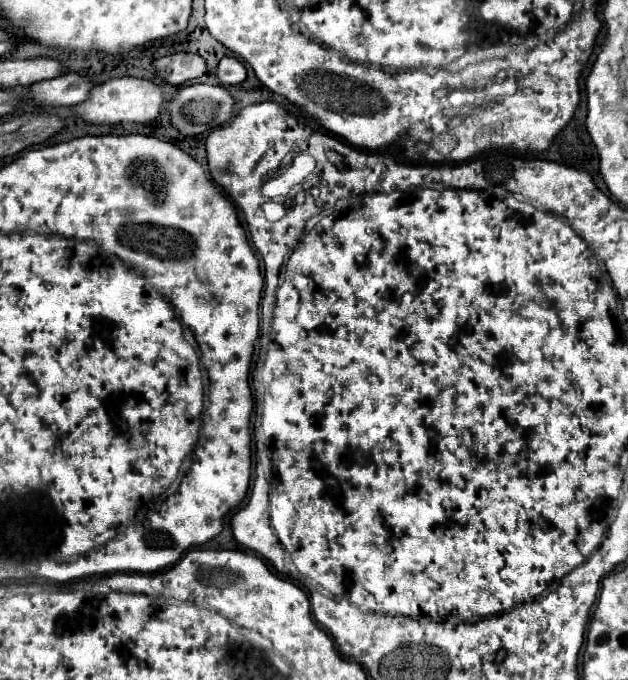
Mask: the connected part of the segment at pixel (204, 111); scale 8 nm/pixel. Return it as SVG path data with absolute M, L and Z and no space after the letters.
M195 82L189 86L181 86L177 96L167 102L167 112L171 116L171 124L185 136L197 136L209 132L233 118L233 98L223 86L211 86L203 82Z

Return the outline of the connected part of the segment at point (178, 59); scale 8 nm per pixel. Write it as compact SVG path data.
M175 52L171 56L163 56L155 60L153 70L159 78L169 82L171 86L181 86L185 82L201 78L207 72L207 64L199 54Z

